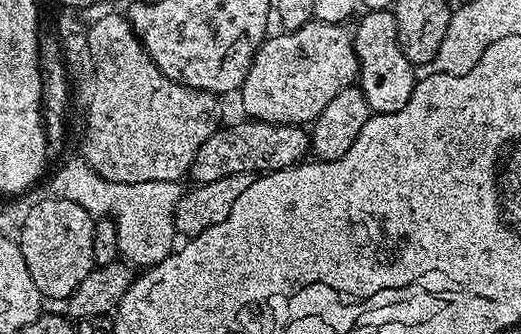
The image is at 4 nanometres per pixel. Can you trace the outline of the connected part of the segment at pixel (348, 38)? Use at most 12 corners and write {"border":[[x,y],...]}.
{"border":[[313,21],[265,38],[243,114],[310,125],[357,82],[356,40]]}

